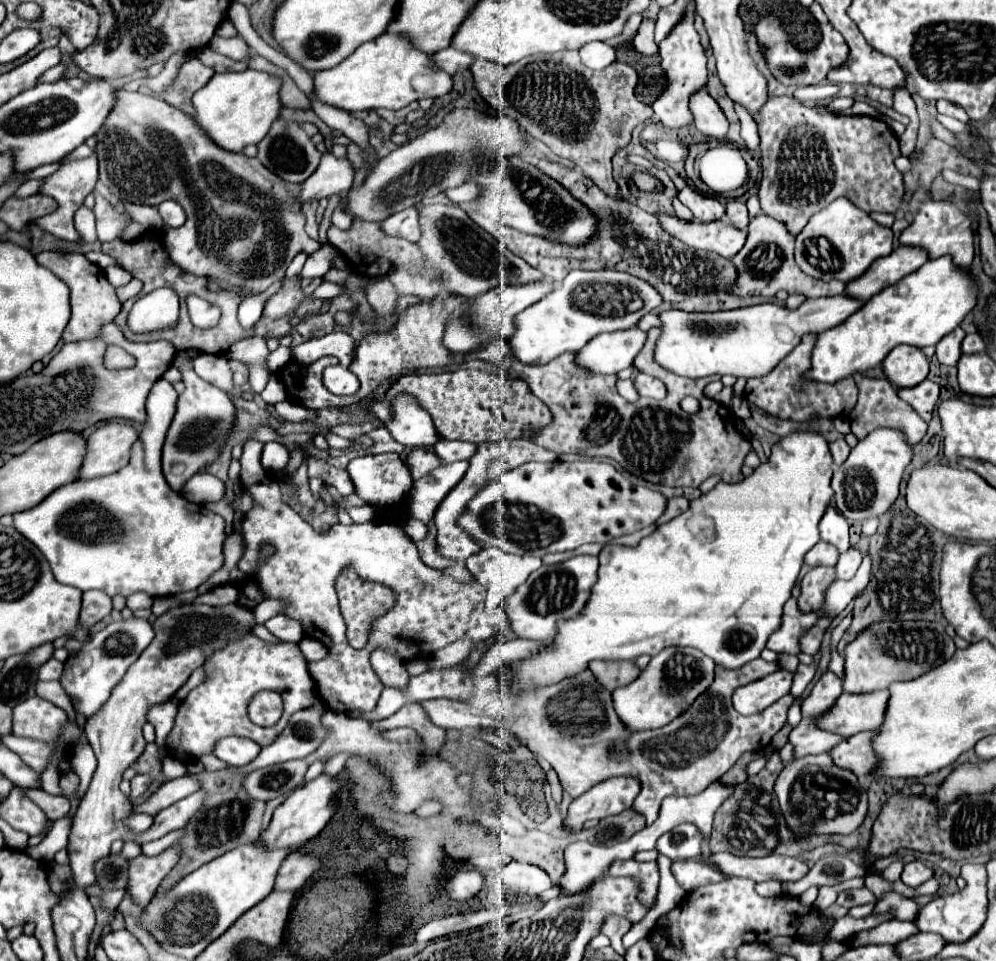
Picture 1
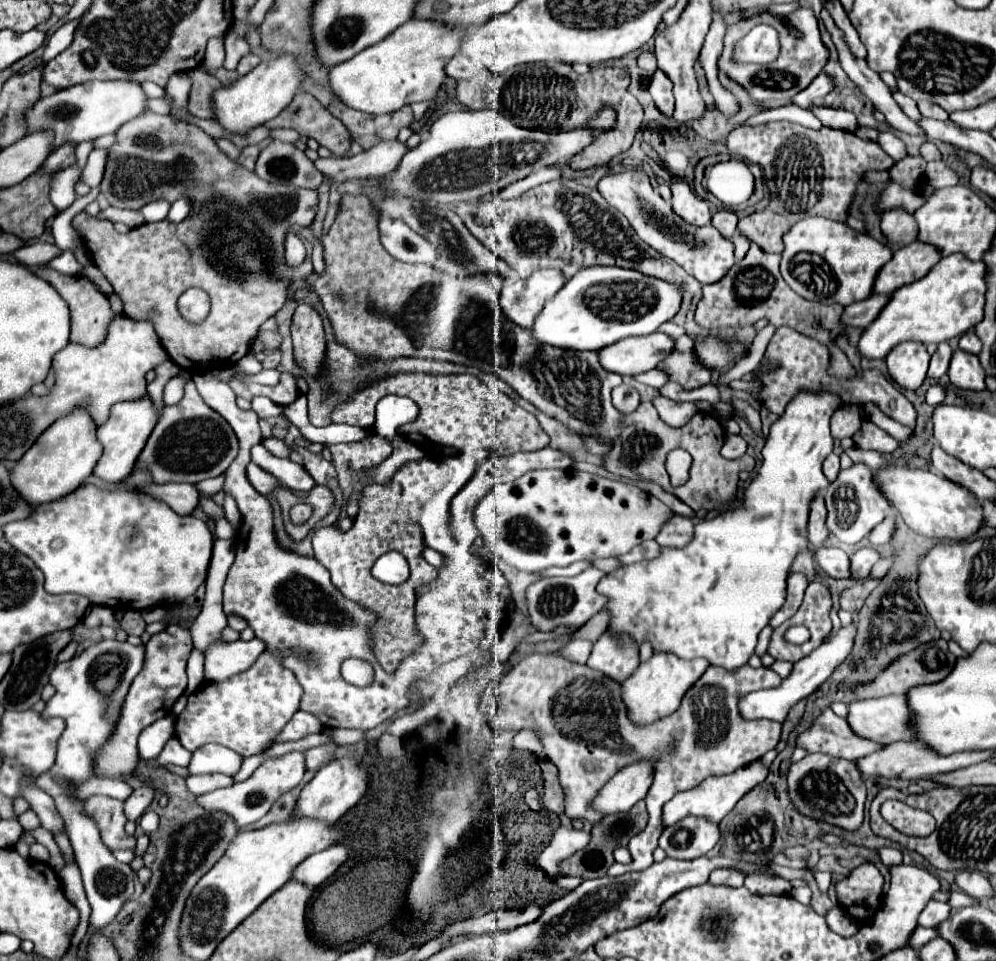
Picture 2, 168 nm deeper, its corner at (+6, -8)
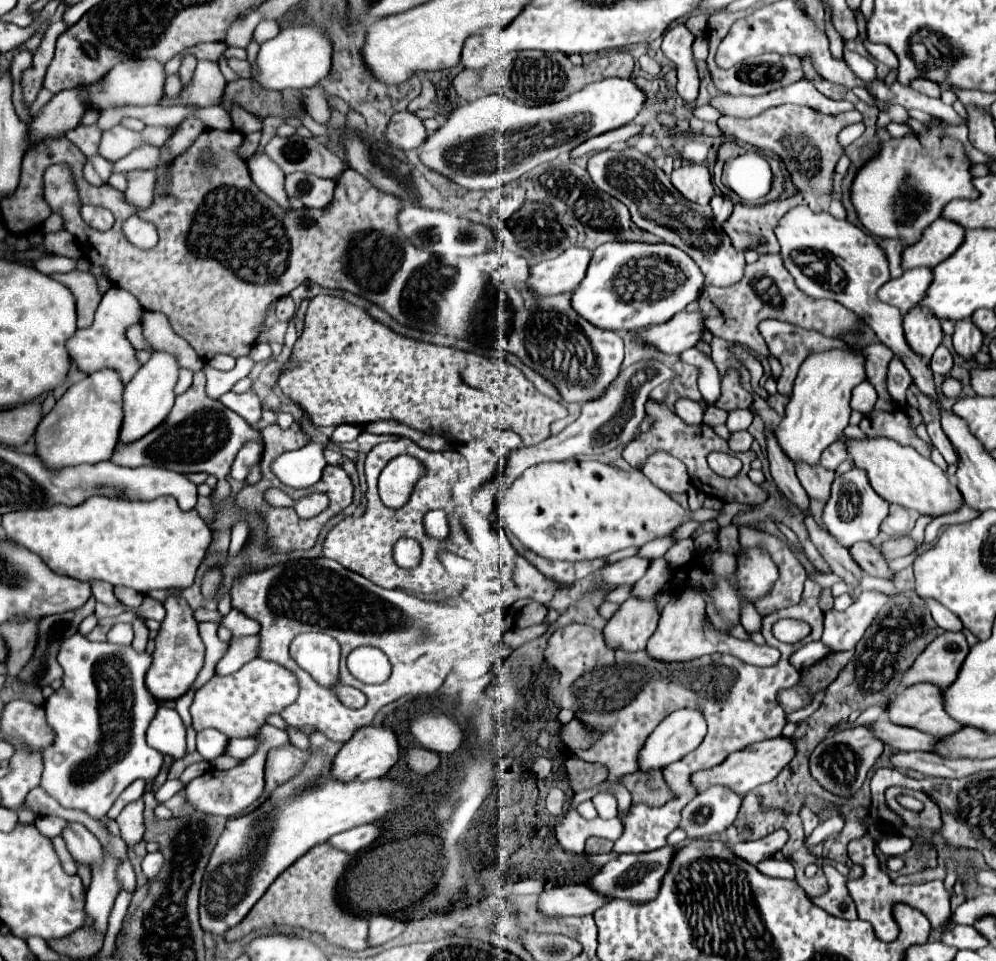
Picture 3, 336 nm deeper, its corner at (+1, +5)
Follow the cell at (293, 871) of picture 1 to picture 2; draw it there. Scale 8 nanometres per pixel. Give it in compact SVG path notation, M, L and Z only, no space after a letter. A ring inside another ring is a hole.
M343 844L331 846L323 852L313 854L311 858L303 860L297 870L293 872L293 880L299 880L307 886L319 886L323 880L327 880L345 860L349 858L349 848Z

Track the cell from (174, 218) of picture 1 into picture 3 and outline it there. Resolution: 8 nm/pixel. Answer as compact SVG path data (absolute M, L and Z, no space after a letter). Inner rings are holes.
M260 132L246 134L241 146L237 150L237 153L245 160L249 159L257 152L257 147L260 144L260 141Z

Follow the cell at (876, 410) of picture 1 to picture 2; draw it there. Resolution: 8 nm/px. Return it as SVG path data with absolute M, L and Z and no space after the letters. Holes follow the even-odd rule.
M863 424L861 430L853 436L853 440L859 448L875 450L881 454L891 454L899 446L899 442L895 438L891 438L887 432L883 432L875 424Z

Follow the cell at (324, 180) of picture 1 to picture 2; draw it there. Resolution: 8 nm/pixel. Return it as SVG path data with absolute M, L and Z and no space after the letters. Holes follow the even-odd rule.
M383 140L351 158L319 158L315 166L329 176L331 182L345 182L351 178L381 178L397 170L407 150L407 144L399 140Z

